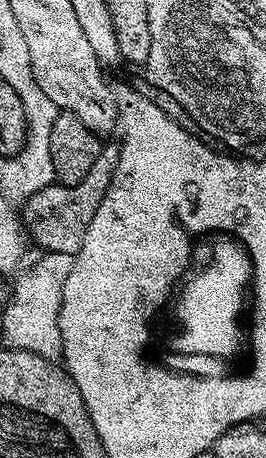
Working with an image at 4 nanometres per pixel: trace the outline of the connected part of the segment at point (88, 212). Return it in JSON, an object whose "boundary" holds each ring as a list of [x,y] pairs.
{"boundary":[[[105,143],[96,158],[96,163],[92,164],[91,171],[83,180],[75,186],[63,186],[56,182],[53,186],[34,193],[26,201],[23,207],[23,221],[27,228],[27,233],[42,248],[43,251],[53,254],[77,254],[83,246],[85,233],[88,225],[91,224],[100,202],[104,198],[104,192],[108,190],[112,176],[115,175],[116,165],[119,163],[119,152],[121,145]]]}

